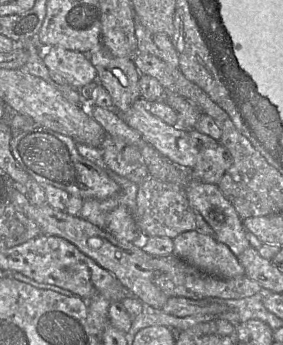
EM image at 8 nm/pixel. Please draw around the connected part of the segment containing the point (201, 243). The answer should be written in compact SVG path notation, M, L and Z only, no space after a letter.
M198 230L172 239L173 254L198 270L223 279L245 275L237 256L224 244Z

